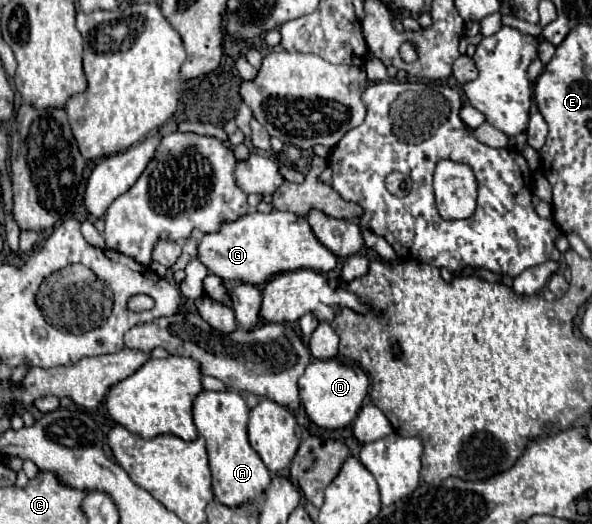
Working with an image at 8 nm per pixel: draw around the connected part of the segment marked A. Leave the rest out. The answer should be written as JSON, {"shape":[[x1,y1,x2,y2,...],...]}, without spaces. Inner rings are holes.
{"shape":[[202,391,194,401,194,423,198,435,206,439,206,449,210,457,212,491,214,497,226,507,240,507,242,503,256,499,266,491,272,479,268,467,248,443,248,413,250,409,238,391]]}

